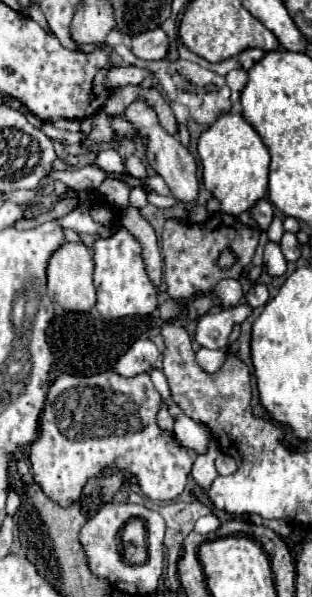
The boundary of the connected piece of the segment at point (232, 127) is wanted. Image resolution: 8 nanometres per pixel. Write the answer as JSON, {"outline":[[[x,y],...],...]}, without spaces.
{"outline":[[[222,113],[216,117],[216,121],[200,135],[198,155],[204,169],[204,187],[220,201],[224,213],[238,217],[266,195],[270,155],[260,135],[244,121],[242,115]]]}

